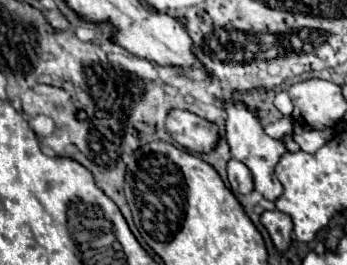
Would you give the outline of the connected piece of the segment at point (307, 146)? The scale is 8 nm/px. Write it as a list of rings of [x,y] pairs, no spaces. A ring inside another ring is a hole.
[[[310,131],[310,133],[296,133],[294,141],[298,141],[302,151],[316,153],[326,143],[326,137],[324,137],[322,131]]]

